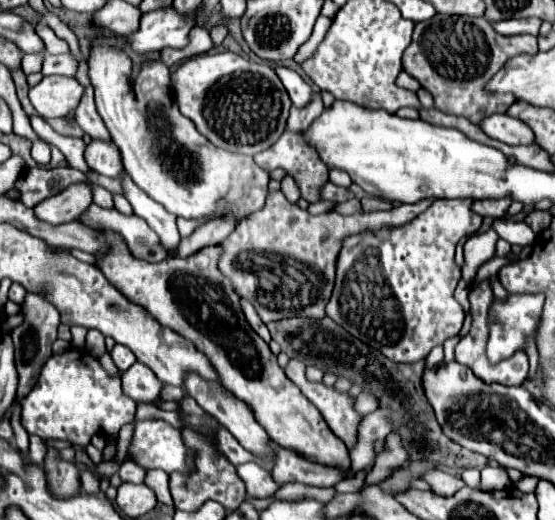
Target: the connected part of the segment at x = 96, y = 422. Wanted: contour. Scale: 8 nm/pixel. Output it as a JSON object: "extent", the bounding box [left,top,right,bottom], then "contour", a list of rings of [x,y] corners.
{"extent":[21,349,137,447],"contour":[[[69,349],[49,357],[43,365],[35,387],[21,403],[21,425],[43,441],[59,439],[85,447],[93,435],[117,433],[125,423],[131,423],[135,407],[137,403],[123,395],[121,379],[109,377],[97,357],[85,349]]]}

